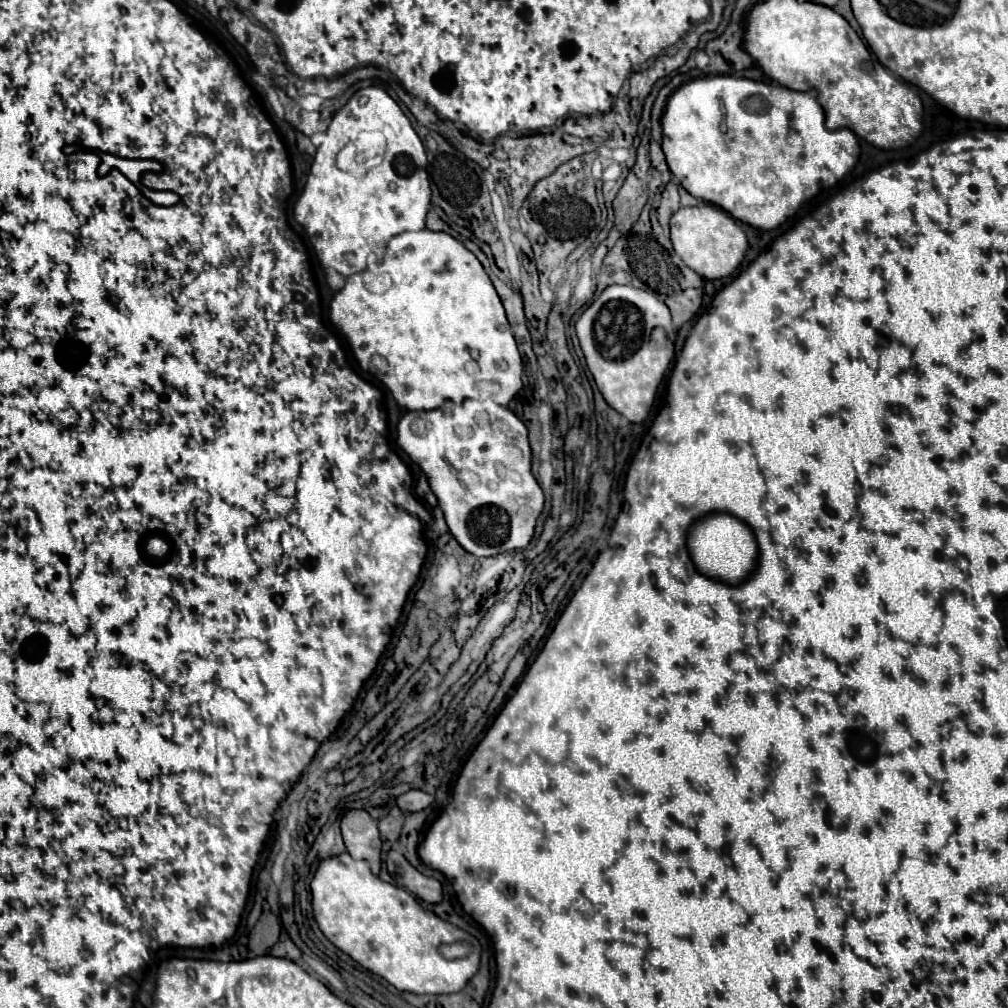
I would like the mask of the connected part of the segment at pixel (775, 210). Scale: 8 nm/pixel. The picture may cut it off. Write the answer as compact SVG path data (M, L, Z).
M713 75L713 77L701 77L701 79L693 79L685 85L681 85L673 97L667 103L665 115L661 119L661 127L663 127L663 153L667 157L667 165L671 169L671 173L681 181L681 185L693 195L699 197L707 203L713 203L717 207L721 207L723 211L727 211L729 215L733 215L737 221L747 223L751 227L757 229L775 229L779 227L787 217L795 215L797 209L811 199L813 195L817 195L821 191L821 187L827 183L827 187L833 187L837 181L841 181L857 163L859 157L859 143L857 137L849 131L849 129L837 129L837 131L829 131L825 127L825 115L821 105L817 103L815 91L791 91L779 85L769 85L769 83L759 83L759 81L751 81L751 79L735 79L731 75Z

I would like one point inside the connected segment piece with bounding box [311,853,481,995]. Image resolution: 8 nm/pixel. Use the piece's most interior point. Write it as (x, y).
(380, 925)

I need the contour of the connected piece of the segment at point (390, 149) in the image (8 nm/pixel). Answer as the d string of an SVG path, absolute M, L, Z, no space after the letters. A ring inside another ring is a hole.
M375 85L355 91L353 97L333 115L331 125L325 133L325 141L319 145L315 161L311 165L311 173L309 173L305 191L293 209L295 221L299 225L303 225L323 269L333 269L333 271L341 273L343 277L353 275L367 267L369 253L375 253L381 259L385 255L385 245L393 235L403 233L403 231L425 229L425 215L427 215L429 203L431 203L429 175L425 171L425 165L427 165L427 157L425 157L424 144L421 143L419 135L415 133L407 115L395 103L395 99L385 89L375 87ZM369 129L379 129L387 137L385 159L381 165L369 169L363 177L353 177L351 173L341 171L337 167L335 159L337 159L337 153L347 143L357 139L359 131L369 131Z

